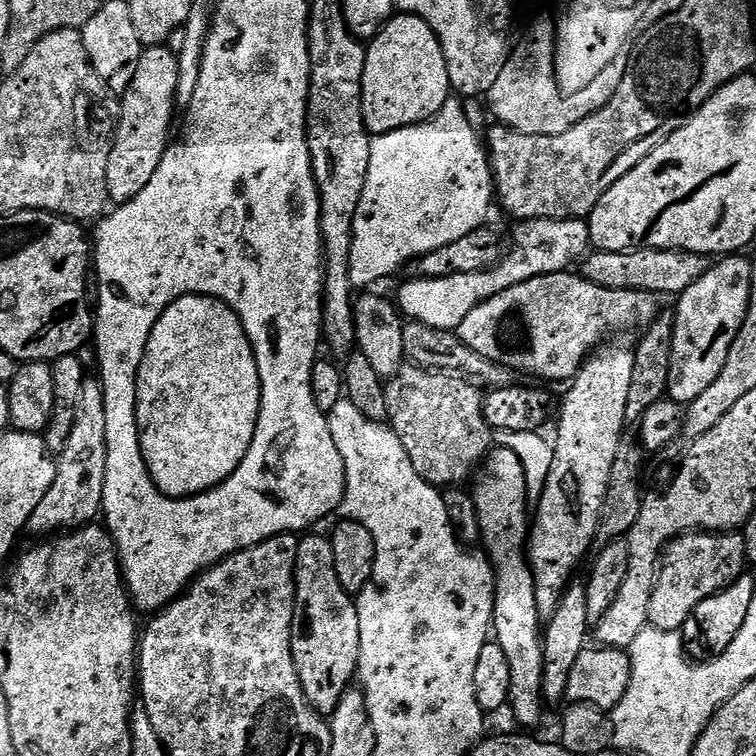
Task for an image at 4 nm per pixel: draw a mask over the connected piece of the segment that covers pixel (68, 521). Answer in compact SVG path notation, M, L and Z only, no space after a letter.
M85 379L81 394L78 398L75 423L69 441L63 455L59 457L58 467L54 486L38 502L34 514L28 520L27 531L33 532L36 538L48 538L53 534L63 533L65 530L75 530L91 525L92 520L101 515L104 506L104 487L106 486L106 458L108 457L108 447L106 446L106 410L104 391L101 390L100 383L97 379Z

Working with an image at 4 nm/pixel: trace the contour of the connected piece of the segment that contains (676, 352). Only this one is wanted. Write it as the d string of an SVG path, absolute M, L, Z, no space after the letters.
M744 254L717 259L706 274L675 301L672 325L672 374L668 377L671 399L681 406L692 404L715 382L726 366L727 355L747 317L751 301L751 274L754 265Z

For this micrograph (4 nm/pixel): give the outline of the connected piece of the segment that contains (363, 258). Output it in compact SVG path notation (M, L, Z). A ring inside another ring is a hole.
M449 98L437 116L422 124L372 136L366 186L362 190L352 227L350 282L353 289L371 289L368 288L371 284L394 275L403 264L411 265L432 251L440 251L442 246L449 246L472 231L485 227L484 219L492 204L494 208L492 168L488 165L485 141L481 133L480 136L476 133L467 110L459 102L459 99Z

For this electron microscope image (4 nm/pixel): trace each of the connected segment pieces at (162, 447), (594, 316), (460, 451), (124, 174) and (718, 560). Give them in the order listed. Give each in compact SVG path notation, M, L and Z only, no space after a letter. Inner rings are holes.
M183 296L166 306L146 342L146 354L138 370L135 422L140 431L138 451L163 496L174 500L200 496L225 484L234 470L238 470L254 442L260 413L260 386L252 382L245 392L240 388L227 388L220 384L220 372L241 372L251 377L255 370L252 344L238 314L226 302L213 296Z
M571 271L555 272L538 278L530 278L510 290L502 290L494 298L482 302L462 321L458 329L460 340L470 346L482 358L500 364L513 373L525 372L540 380L564 380L575 377L585 360L605 343L607 336L615 332L632 332L635 328L647 330L655 323L661 311L657 293L642 290L610 290L594 286L594 282L584 279L583 275L571 276Z
M405 366L400 369L397 375L391 377L391 379L387 381L386 389L388 397L387 423L390 425L392 431L398 434L402 446L406 446L406 454L410 454L410 462L413 463L414 470L418 471L418 474L421 474L422 478L425 478L431 485L442 490L465 483L464 480L467 477L469 479L475 473L475 470L480 466L484 457L492 451L494 447L494 430L489 426L488 421L484 419L484 401L486 396L475 383L469 382L467 379L461 378L455 374L441 374L435 370Z
M152 46L141 55L134 82L122 93L118 104L116 134L112 138L110 162L106 170L108 199L119 206L130 202L154 178L154 170L168 149L172 132L172 112L176 108L180 61L168 46Z
M689 534L675 541L674 548L684 552L684 556L669 555L663 561L660 576L656 579L656 589L650 598L648 623L663 632L680 632L690 614L706 598L717 596L723 588L728 588L738 577L745 575L746 557L744 555L744 537L740 534Z

